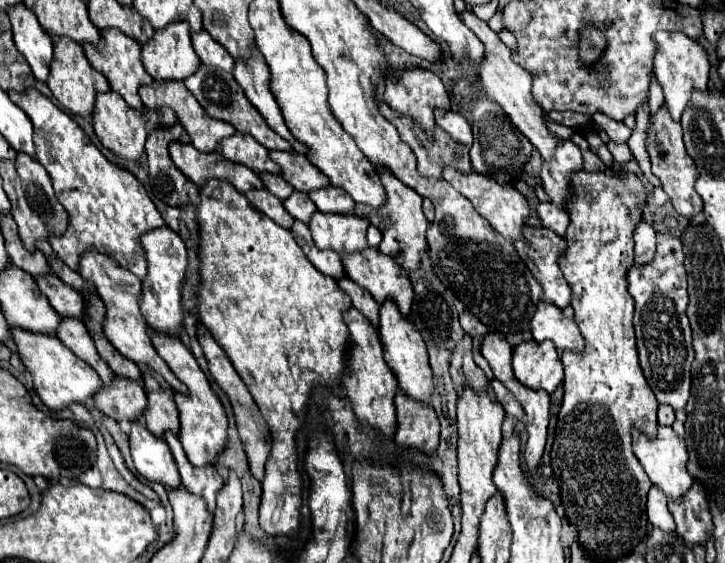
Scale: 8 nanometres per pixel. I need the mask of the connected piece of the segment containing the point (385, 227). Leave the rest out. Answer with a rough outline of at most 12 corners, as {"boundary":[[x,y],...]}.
{"boundary":[[376,168],[386,206],[354,208],[382,232],[378,250],[420,266],[428,220],[418,192]]}

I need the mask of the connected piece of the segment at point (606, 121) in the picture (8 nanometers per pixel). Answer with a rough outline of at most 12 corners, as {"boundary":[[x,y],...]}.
{"boundary":[[592,114],[592,120],[606,130],[612,142],[626,142],[630,128],[606,114]]}

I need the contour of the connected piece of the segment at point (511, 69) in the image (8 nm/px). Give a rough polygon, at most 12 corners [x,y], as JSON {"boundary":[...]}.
{"boundary":[[470,10],[460,18],[484,44],[478,76],[510,122],[552,160],[556,136],[540,118],[532,78]]}

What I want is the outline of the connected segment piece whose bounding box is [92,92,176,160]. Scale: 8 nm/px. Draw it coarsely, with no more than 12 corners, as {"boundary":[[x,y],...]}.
{"boundary":[[98,94],[92,126],[102,146],[140,160],[146,136],[176,122],[170,108],[134,110]]}

